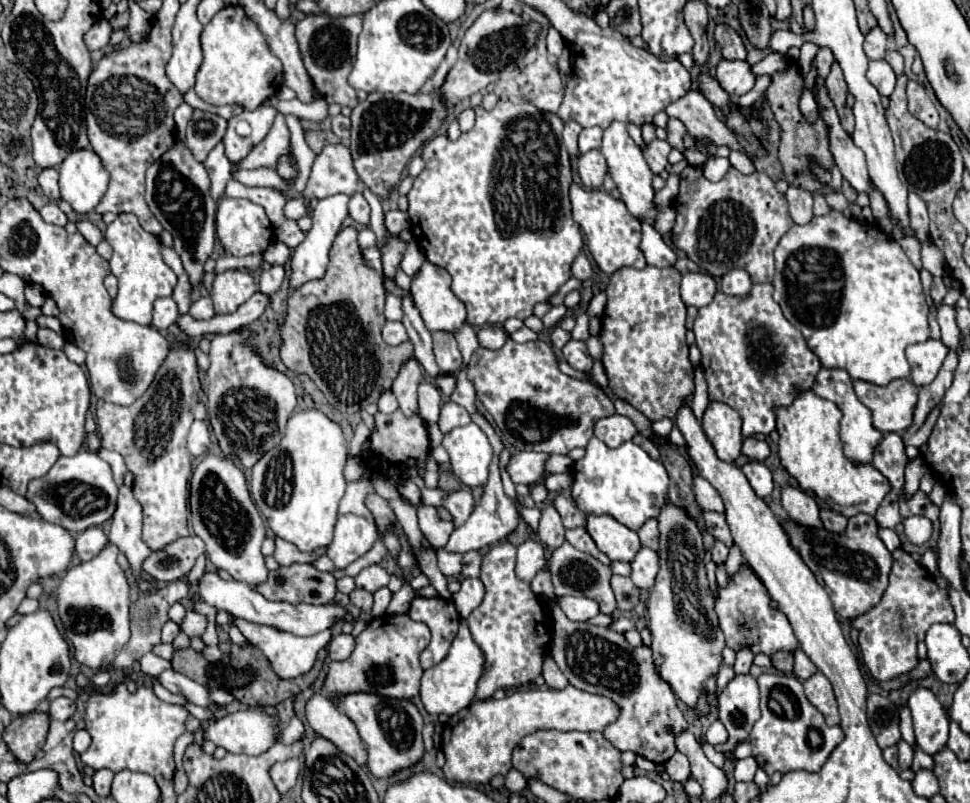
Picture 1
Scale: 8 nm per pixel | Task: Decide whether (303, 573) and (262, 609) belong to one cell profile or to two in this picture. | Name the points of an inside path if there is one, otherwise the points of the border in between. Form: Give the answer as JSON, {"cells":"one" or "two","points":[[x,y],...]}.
{"cells":"two","points":[[255,587],[259,594],[273,602],[288,602],[293,606],[302,603],[314,605],[334,603]]}

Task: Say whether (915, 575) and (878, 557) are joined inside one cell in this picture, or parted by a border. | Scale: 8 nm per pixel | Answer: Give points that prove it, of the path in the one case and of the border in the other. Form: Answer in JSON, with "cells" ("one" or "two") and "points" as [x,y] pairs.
{"cells":"two","points":[[850,621],[853,618],[862,616],[881,601],[887,589],[888,577],[892,570],[892,553]]}

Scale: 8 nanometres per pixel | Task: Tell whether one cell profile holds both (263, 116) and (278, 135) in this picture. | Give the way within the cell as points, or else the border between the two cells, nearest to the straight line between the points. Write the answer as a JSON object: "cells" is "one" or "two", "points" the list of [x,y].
{"cells":"two","points":[[234,165],[241,162],[243,158],[246,158],[249,152],[263,141],[263,138],[269,133],[271,126],[274,125],[274,119],[279,116]]}

